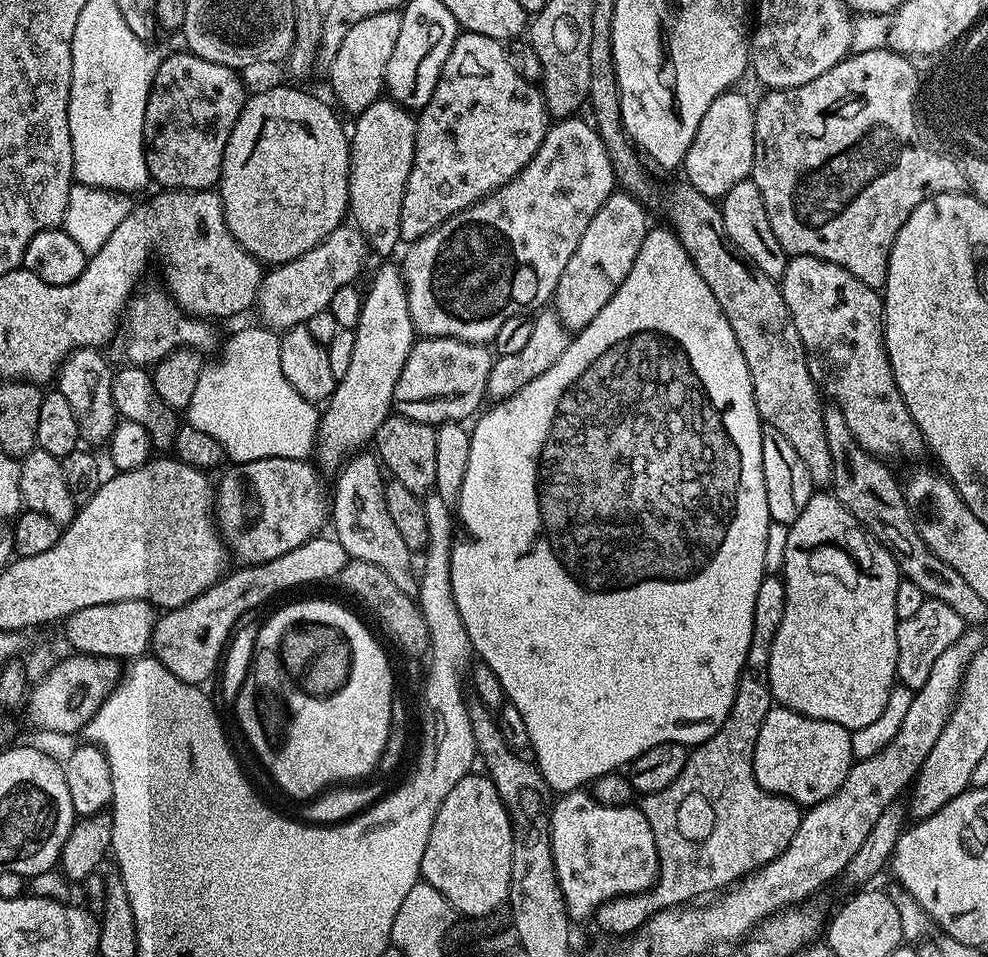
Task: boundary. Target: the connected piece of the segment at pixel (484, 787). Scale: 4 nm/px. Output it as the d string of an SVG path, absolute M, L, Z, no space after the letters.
M469 774L440 803L426 854L422 854L423 883L450 898L457 913L484 916L508 898L512 862L512 817L487 775Z

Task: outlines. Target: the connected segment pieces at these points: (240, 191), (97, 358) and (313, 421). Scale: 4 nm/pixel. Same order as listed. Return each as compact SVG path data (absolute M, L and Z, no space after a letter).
M268 88L265 92L254 93L253 96L251 93L245 99L242 110L234 122L234 130L230 130L230 138L226 142L218 181L220 204L224 208L226 226L230 230L230 234L234 234L237 242L265 265L285 264L302 254L306 254L306 250L314 250L314 246L322 243L335 228L341 227L349 215L348 167L350 166L350 154L352 153L350 136L346 128L340 125L339 118L336 117L337 109L331 103L329 104L324 100L319 100L316 96L311 96L308 92L303 92L300 88Z
M76 348L62 361L54 377L55 387L62 394L62 398L70 402L70 410L74 410L80 438L85 445L103 445L108 435L114 430L118 419L112 394L114 368L113 365L110 366L104 361L102 353L103 351L95 348Z
M267 326L259 327L244 328L234 333L220 361L217 364L209 363L201 370L198 386L194 386L194 398L190 398L186 409L187 423L210 434L210 438L222 446L225 457L236 464L262 458L308 460L318 443L321 413L313 401L302 398L302 394L298 394L298 390L286 382L286 374L282 374L280 365L280 336Z

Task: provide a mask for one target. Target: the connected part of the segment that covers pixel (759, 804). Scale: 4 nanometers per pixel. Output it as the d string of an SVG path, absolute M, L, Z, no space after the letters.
M776 574L765 575L754 598L750 650L740 671L736 697L726 722L709 740L689 751L682 774L678 774L666 790L643 797L646 822L650 822L650 830L654 830L660 875L647 892L622 896L602 905L594 917L594 924L602 931L622 938L641 928L656 912L699 901L704 898L699 896L707 892L719 893L774 862L774 858L790 846L790 838L798 834L801 805L762 790L754 778L752 765L758 730L762 730L766 714L774 707L768 667L774 634L785 610L783 579Z

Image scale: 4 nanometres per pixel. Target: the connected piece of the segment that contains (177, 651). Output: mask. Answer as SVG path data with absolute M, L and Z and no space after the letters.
M327 535L314 536L302 546L290 550L290 554L282 554L264 564L237 567L237 572L229 571L217 584L198 594L198 598L177 608L167 609L154 626L151 655L162 662L162 666L166 666L174 678L187 684L203 685L203 680L215 674L232 627L251 608L266 603L275 592L284 592L299 584L312 584L315 580L335 581L339 577L350 558L337 540Z

